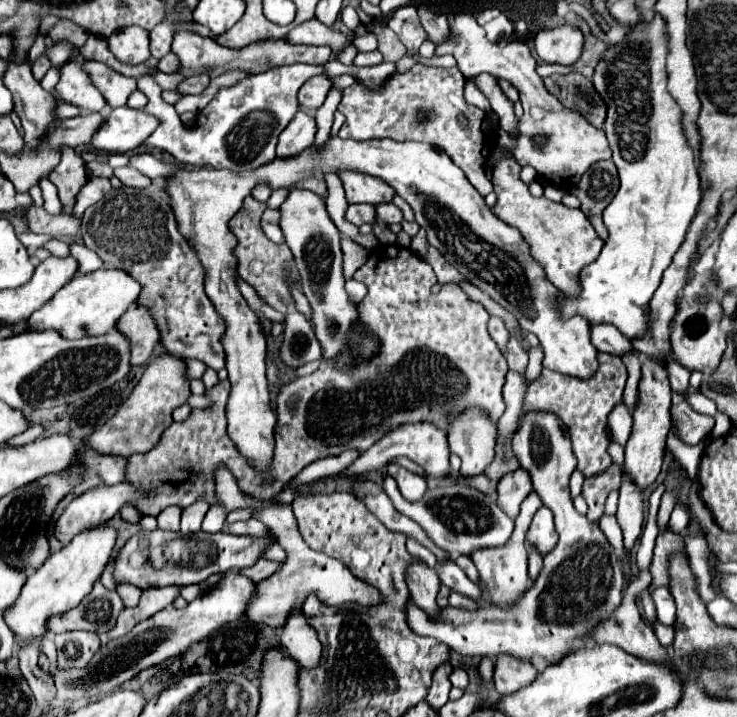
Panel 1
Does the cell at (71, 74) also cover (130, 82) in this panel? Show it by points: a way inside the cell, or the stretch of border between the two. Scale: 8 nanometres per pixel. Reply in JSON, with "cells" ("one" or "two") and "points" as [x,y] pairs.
{"cells":"two","points":[[81,61],[81,68],[86,72],[94,87],[106,98],[108,107]]}

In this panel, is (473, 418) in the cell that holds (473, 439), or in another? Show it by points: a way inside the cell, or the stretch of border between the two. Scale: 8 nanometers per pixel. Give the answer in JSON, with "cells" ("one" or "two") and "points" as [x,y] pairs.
{"cells":"one","points":[[476,429]]}

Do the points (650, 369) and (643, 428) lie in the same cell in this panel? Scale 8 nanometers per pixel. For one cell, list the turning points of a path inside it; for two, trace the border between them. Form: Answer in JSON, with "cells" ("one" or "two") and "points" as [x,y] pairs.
{"cells":"one","points":[[649,398]]}

